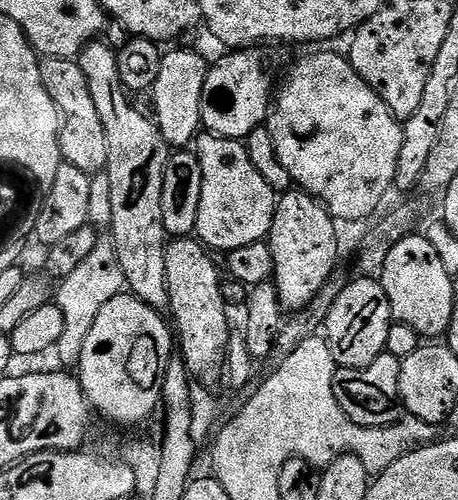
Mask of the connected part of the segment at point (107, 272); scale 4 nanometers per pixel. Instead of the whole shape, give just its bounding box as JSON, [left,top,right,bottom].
[54,241,125,369]

